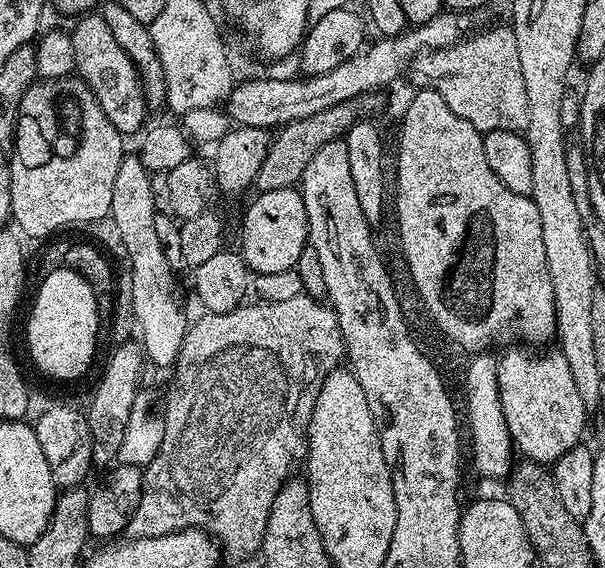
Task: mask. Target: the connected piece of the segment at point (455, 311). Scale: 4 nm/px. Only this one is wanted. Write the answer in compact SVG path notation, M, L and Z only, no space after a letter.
M420 89L412 92L411 102L407 105L407 114L403 117L403 126L399 129L399 162L395 165L395 181L393 177L393 197L395 193L395 213L399 216L399 241L403 244L403 253L407 256L407 269L411 272L411 281L423 300L429 316L435 325L451 341L456 341L463 349L471 351L487 351L494 341L507 337L511 332L524 337L527 341L547 341L556 336L555 296L553 283L549 279L549 267L545 263L545 239L541 239L541 215L537 215L537 203L525 195L517 195L517 191L509 191L497 175L493 175L493 167L489 167L489 159L485 159L483 134L473 127L473 123L465 123L461 115L449 111L449 103L437 95L432 89Z

